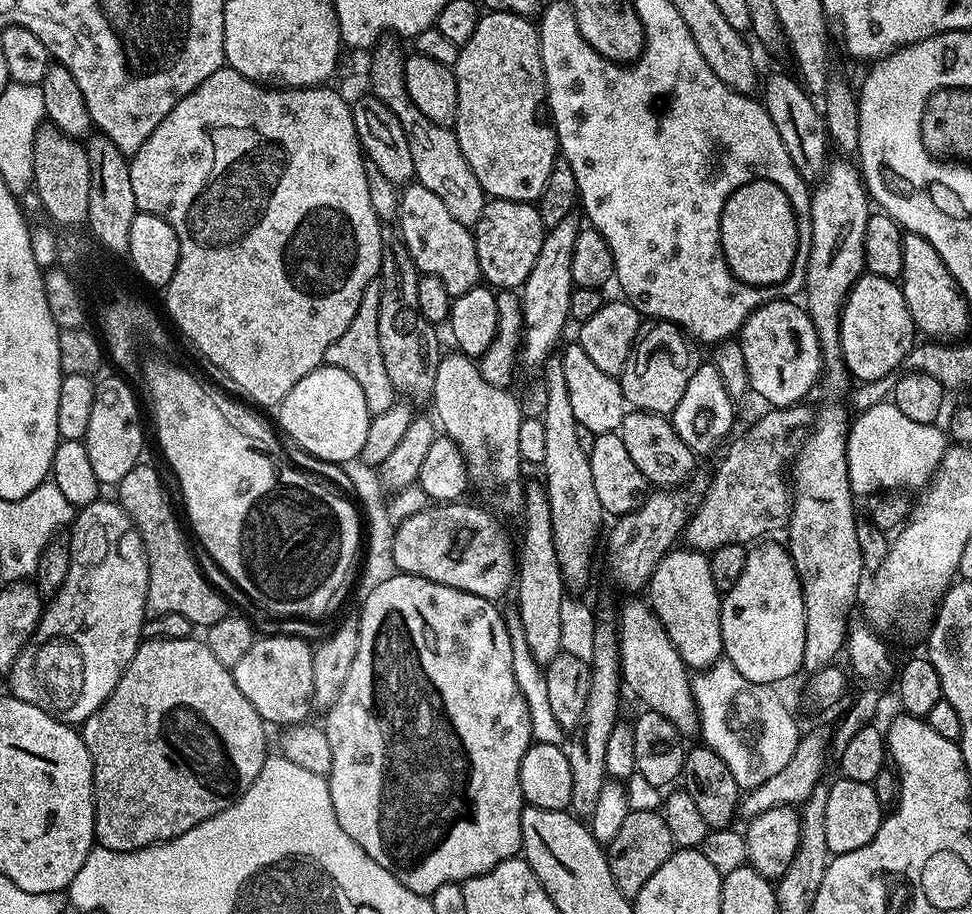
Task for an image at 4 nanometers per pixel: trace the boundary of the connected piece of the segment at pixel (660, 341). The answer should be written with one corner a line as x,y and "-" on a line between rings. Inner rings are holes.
652,320
640,325
640,333
632,346
632,357
626,362
618,379
622,386
625,405
642,412
671,414
682,399
694,370
702,363
696,353
697,345
684,329
669,320

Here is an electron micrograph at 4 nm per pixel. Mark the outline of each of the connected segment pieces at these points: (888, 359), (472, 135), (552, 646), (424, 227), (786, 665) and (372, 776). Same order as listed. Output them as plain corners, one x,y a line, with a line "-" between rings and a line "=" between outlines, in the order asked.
860,275
840,311
840,345
849,377
867,382
893,375
895,368
907,361
917,336
916,323
910,318
899,283
881,276
=
489,12
481,15
478,26
474,26
474,34
470,34
470,42
459,45
460,53
454,65
456,73
456,85
458,86
458,106
456,107
456,122
454,131
458,138
458,146
462,146
462,154
466,162
470,162
470,170
474,170
474,178
482,186
482,190
489,197
497,200
527,200
539,201
544,187
548,185
550,170
556,165
558,159
558,145
556,142
556,130
552,127
550,113
547,106
548,91
544,81
544,67
540,57
540,33
537,25
527,16
519,16
513,12
=
543,483
524,484
524,545
518,548
518,575
514,580
522,628
530,654
541,666
547,666
561,652
562,642
562,602
566,595
566,585
554,548
554,530
551,529
550,498
=
412,182
400,192
398,235
416,264
416,271
438,278
438,282
446,286
446,294
455,298
481,283
473,229
450,215
442,198
438,198
438,194
431,190
426,190
426,186
=
760,542
748,548
746,566
742,566
742,574
738,577
738,582
734,582
734,586
729,592
723,593
720,602
720,625
722,626
724,656
734,666
734,670
738,670
738,674
742,674
742,678
750,678
750,682
776,686
779,685
779,680
790,679
796,671
799,673
804,667
804,651
806,650
806,610
804,609
804,588
800,584
800,576
796,573
796,567
794,566
792,556
788,552
787,547
785,547
783,543
764,543
768,542
=
395,574
366,596
358,613
358,654
354,654
354,663
350,666
350,674
346,674
346,682
342,682
338,698
327,709
325,716
328,717
322,720
332,755
332,766
326,777
330,802
334,802
334,814
342,830
346,830
346,834
350,834
350,838
354,838
354,842
358,842
378,866
393,872
406,887
421,894
431,894
446,882
463,882
486,874
521,851
522,814
526,801
520,785
520,763
528,747
534,743
530,710
511,666
511,642
505,613
499,612
493,601
478,598
478,594
463,592
454,586
442,586
433,580
407,574

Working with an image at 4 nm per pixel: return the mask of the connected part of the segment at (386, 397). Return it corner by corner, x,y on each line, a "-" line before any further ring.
379,279
372,280
370,286
362,294
362,302
358,302
358,312
350,326
338,337
338,342
326,350
324,364
334,366
338,370
346,370
358,382
362,395
366,397
366,406
372,416
382,414
390,406
398,402
398,393
394,382
390,382
390,374
386,374
386,361
382,358
382,346
378,342
378,302
380,301

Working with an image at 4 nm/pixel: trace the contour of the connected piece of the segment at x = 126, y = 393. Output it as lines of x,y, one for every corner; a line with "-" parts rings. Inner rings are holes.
101,375
95,381
94,406
90,409
90,426
86,426
86,434
83,442
86,446
86,454
90,456
90,467
94,470
95,477
101,486
118,486
130,470
134,470
136,464
141,463
144,452
144,424
140,421
140,404
132,393
133,385
123,375
114,376

